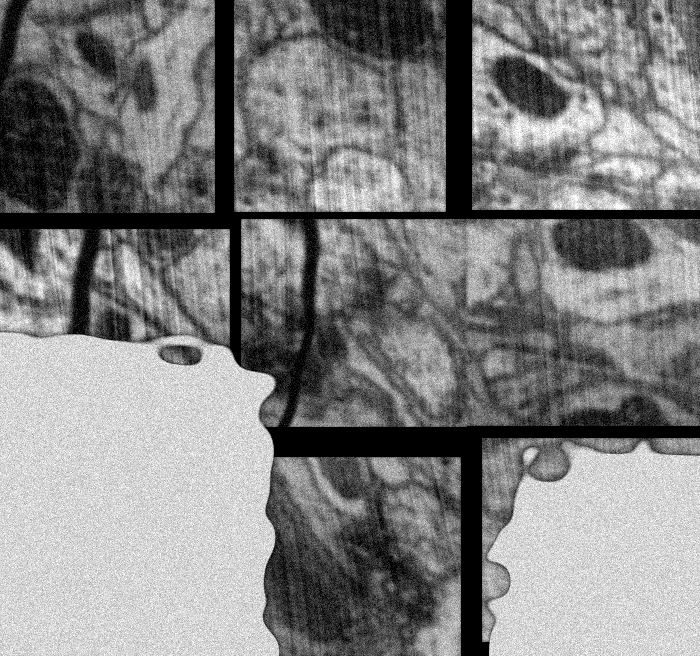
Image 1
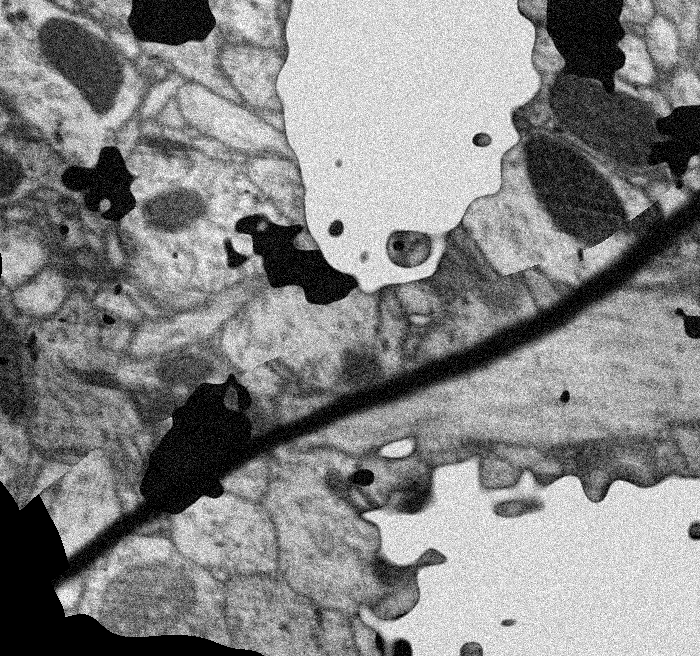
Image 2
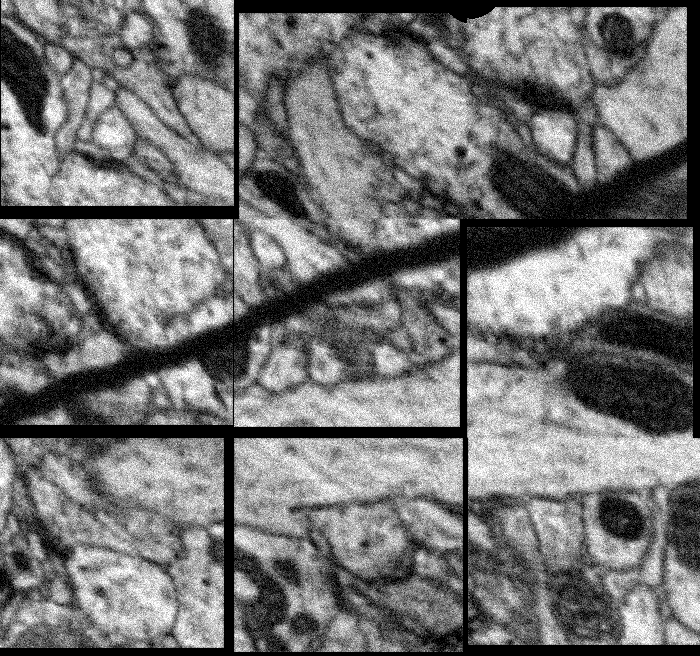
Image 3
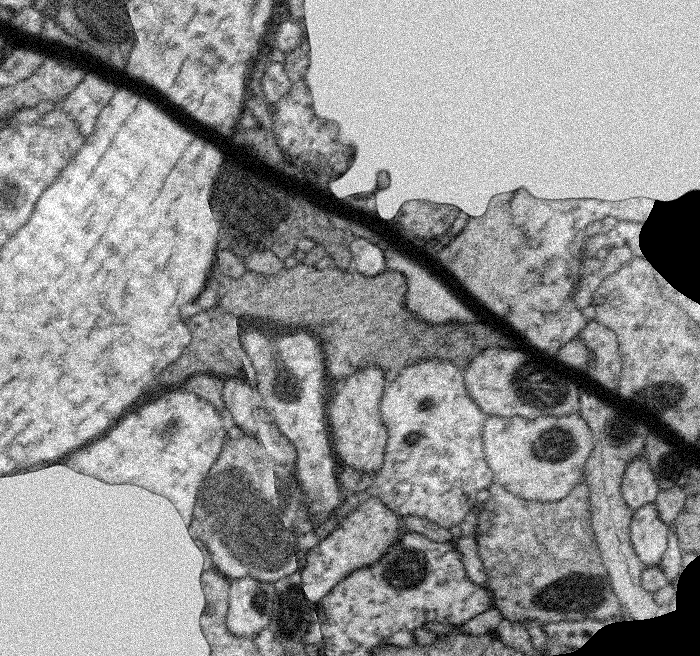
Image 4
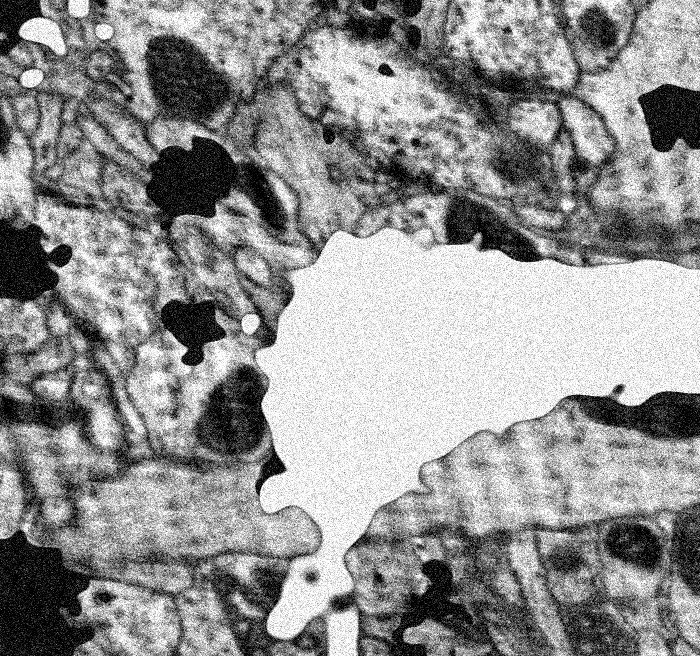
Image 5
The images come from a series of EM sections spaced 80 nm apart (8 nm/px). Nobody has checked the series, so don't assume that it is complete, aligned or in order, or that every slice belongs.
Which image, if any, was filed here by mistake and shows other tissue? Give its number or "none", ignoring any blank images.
4

